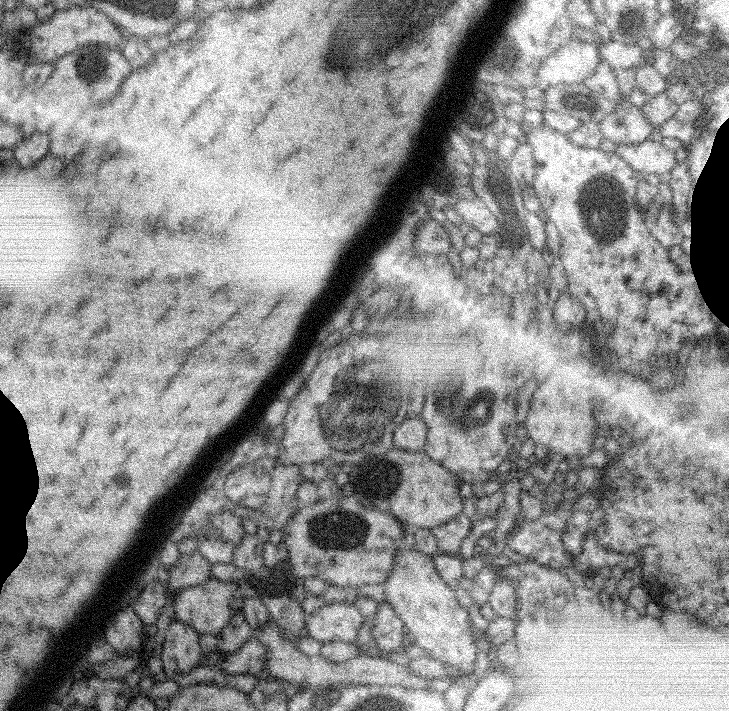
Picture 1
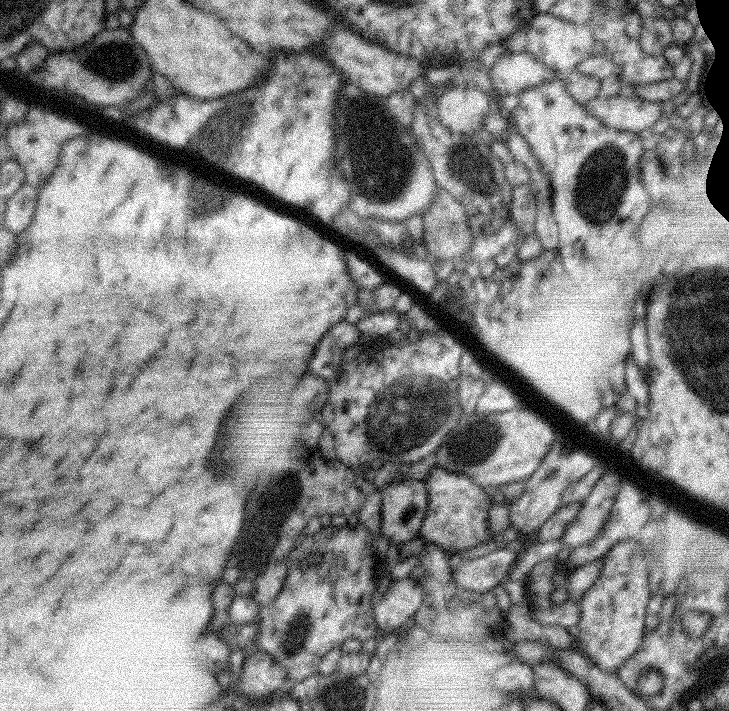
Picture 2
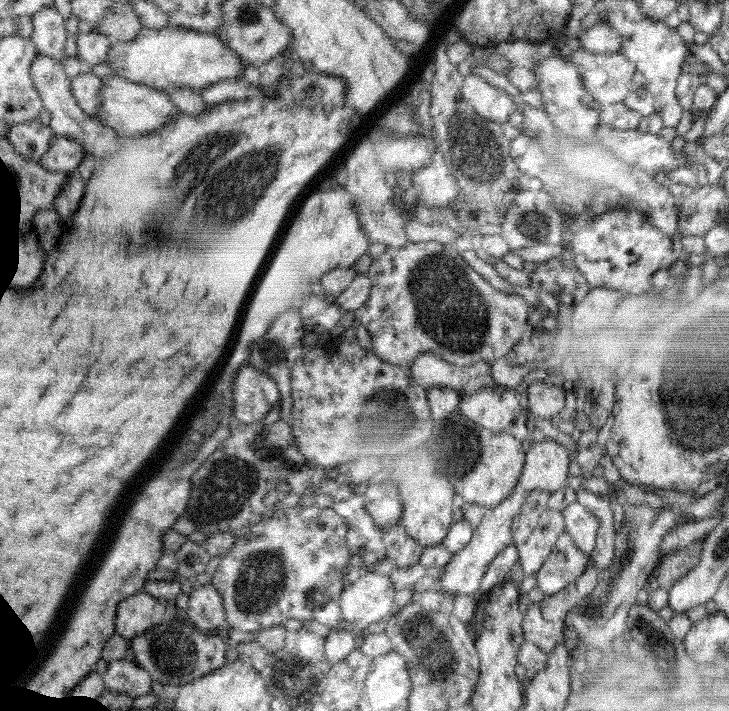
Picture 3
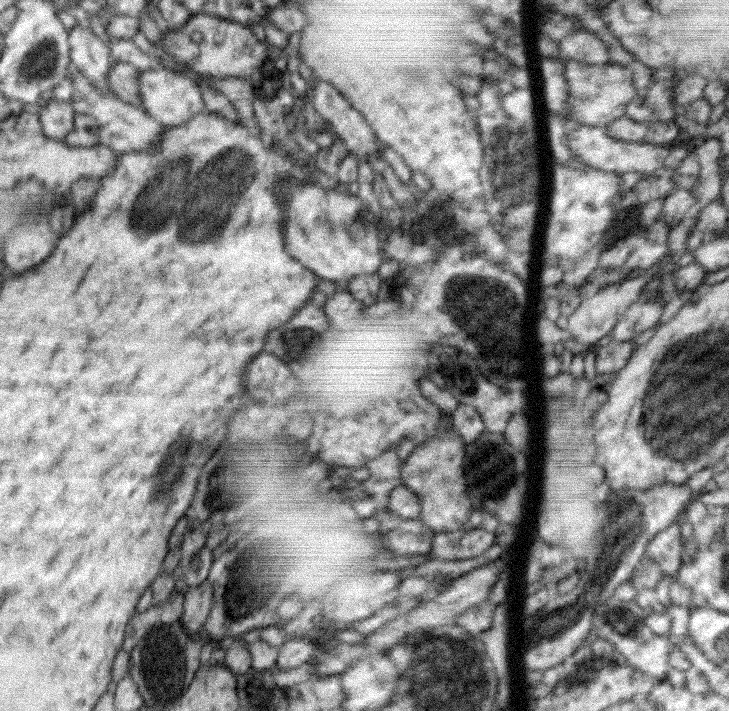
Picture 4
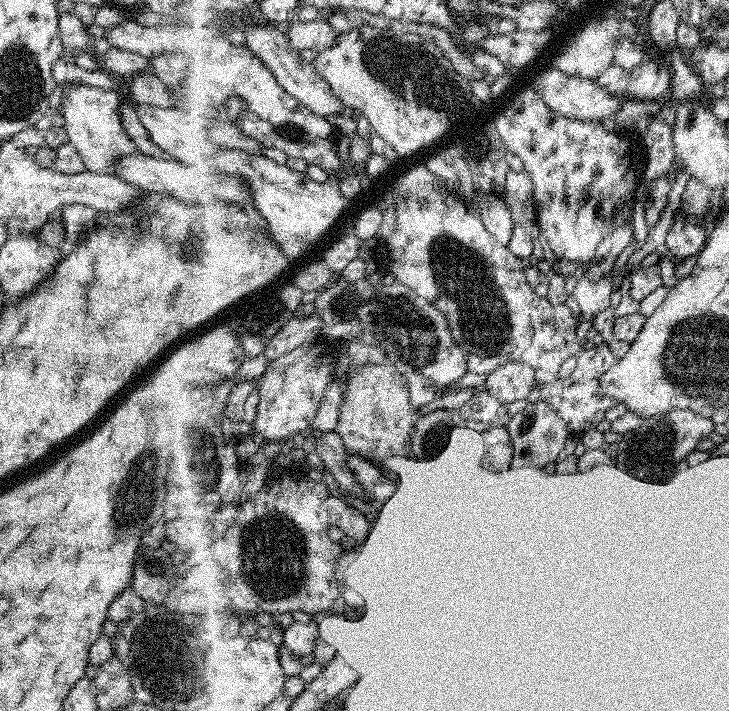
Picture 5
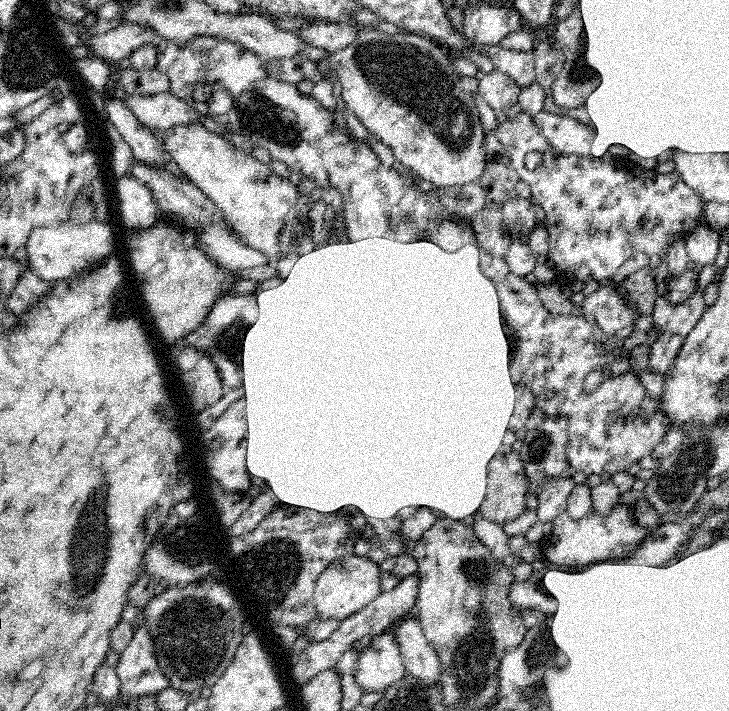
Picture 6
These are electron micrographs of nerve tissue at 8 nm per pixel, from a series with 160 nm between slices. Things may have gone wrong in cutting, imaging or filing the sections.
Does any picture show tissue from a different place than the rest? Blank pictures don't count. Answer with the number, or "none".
none

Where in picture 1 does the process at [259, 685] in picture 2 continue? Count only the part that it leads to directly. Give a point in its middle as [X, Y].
[182, 651]

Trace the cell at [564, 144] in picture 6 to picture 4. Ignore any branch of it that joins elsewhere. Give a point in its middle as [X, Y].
[603, 154]

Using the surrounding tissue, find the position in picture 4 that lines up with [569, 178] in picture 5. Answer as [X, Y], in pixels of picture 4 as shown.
[569, 210]

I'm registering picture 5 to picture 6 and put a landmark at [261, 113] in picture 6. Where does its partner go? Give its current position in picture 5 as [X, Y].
[293, 124]

